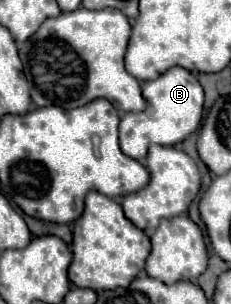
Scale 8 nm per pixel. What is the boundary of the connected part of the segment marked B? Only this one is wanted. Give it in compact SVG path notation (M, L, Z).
M172 67L158 79L144 81L142 97L148 101L148 107L142 113L126 113L120 119L120 149L124 155L144 161L150 143L176 145L198 129L203 116L204 91L190 71Z

